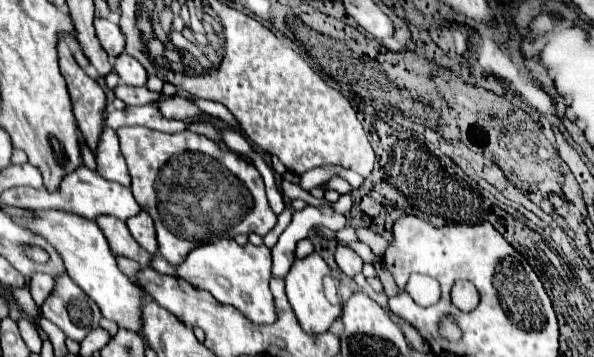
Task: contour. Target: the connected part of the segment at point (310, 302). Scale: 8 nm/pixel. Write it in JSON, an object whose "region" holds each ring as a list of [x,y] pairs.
{"region":[[[310,254],[302,260],[296,260],[286,276],[286,296],[288,296],[288,302],[300,322],[300,326],[308,332],[308,334],[320,334],[320,332],[326,332],[332,322],[340,316],[342,312],[342,304],[330,304],[324,296],[324,290],[322,290],[322,278],[330,274],[330,268],[328,264],[322,260],[322,256],[318,254]]]}

